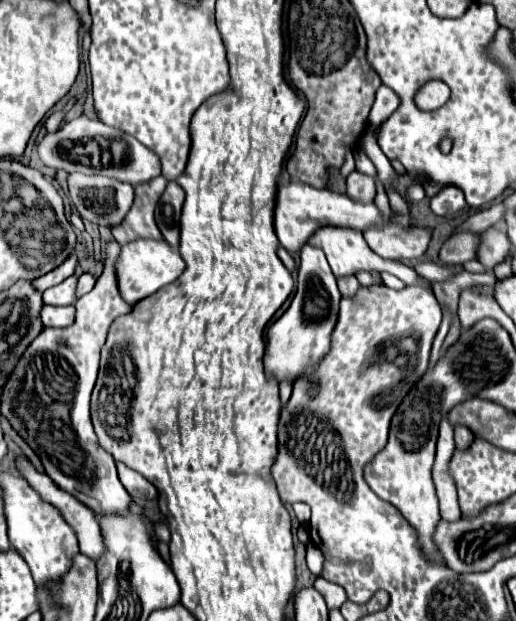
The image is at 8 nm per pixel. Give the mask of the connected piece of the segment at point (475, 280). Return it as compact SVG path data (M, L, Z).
M460 271L456 277L452 277L446 283L434 283L436 299L440 301L440 307L442 307L444 317L442 317L442 325L440 325L440 329L438 329L432 344L429 359L430 368L434 367L441 357L442 341L444 341L444 337L448 334L448 329L450 329L452 321L458 315L458 295L460 295L460 291L464 287L472 287L472 285L494 285L496 281L498 279L496 279L496 275L492 271L486 271L482 275Z

